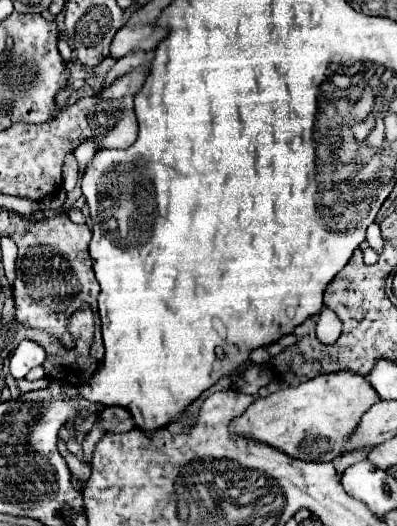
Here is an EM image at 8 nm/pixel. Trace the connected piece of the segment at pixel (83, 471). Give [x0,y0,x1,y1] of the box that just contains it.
[58,441,91,487]

